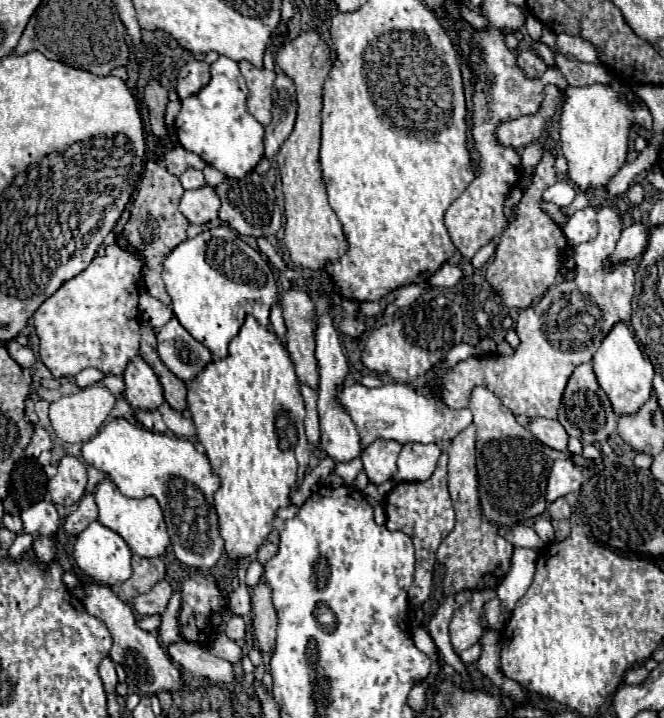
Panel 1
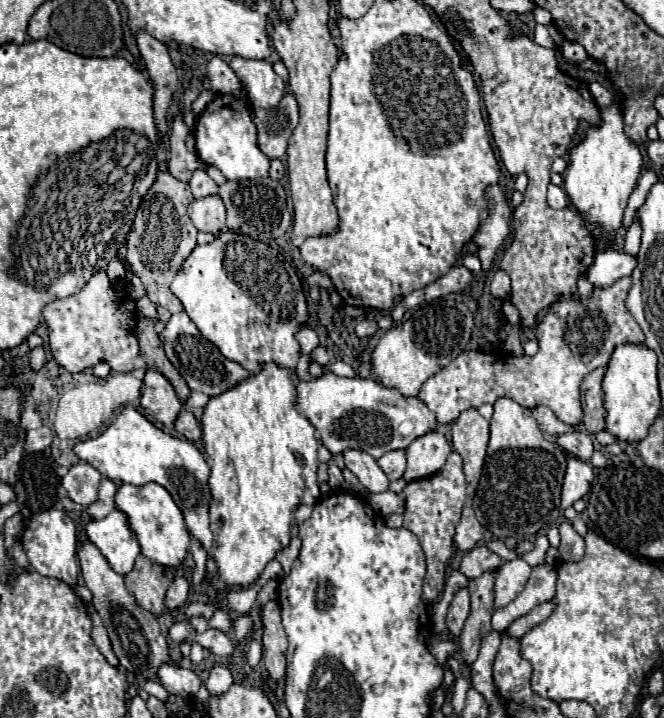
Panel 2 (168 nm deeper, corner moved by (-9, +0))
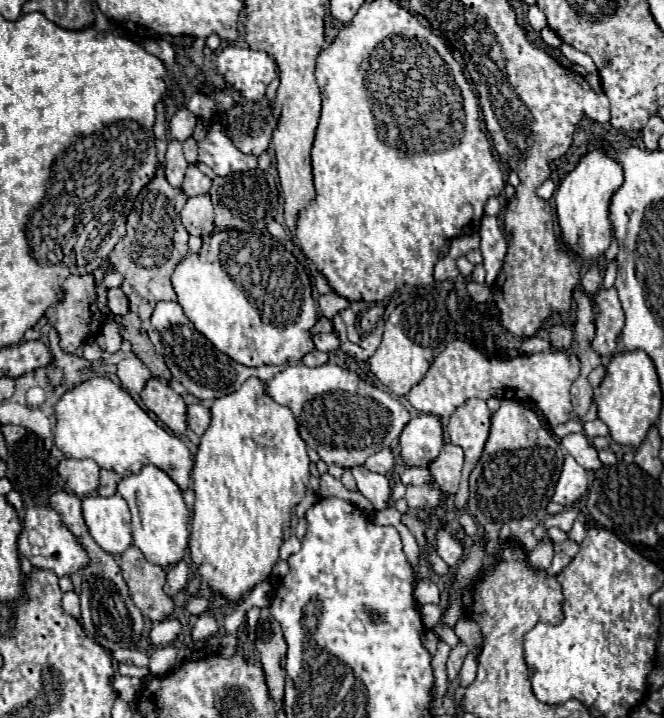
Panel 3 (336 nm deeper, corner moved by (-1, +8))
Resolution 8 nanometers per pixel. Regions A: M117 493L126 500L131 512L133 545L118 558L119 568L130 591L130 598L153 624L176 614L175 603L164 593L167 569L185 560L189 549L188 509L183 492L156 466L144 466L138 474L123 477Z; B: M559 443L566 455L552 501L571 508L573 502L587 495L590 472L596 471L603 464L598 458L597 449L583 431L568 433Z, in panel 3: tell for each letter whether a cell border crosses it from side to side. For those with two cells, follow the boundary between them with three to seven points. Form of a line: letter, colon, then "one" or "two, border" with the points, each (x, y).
A: two, border (132, 545), (151, 563), (156, 563), (165, 570)
B: two, border (566, 454), (571, 455), (589, 472)

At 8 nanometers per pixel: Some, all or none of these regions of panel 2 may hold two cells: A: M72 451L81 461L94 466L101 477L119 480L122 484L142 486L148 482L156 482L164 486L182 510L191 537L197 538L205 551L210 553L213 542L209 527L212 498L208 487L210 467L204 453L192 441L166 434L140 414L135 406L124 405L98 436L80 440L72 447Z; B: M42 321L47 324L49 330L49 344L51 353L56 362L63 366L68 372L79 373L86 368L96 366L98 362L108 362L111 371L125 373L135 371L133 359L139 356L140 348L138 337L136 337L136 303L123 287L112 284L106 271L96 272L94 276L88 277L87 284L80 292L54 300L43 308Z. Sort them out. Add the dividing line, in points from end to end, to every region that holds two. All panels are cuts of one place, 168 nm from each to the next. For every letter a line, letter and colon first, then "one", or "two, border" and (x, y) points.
A: one
B: one

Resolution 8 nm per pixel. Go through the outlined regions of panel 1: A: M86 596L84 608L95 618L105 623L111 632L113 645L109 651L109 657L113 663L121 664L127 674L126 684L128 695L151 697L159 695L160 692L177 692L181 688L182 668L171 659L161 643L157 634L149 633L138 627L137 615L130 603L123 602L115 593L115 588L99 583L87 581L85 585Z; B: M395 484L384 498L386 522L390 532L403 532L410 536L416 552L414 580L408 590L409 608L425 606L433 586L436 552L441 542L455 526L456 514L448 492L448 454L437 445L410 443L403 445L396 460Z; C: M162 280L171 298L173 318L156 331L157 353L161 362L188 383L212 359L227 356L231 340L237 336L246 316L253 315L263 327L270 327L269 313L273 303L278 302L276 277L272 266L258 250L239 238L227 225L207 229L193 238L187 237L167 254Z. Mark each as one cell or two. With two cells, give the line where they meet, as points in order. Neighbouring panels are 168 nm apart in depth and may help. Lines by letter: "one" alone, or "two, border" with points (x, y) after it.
A: one
B: two, border (443, 450), (429, 477), (423, 481), (400, 481), (395, 484)
C: two, border (174, 315), (210, 351), (212, 358)

